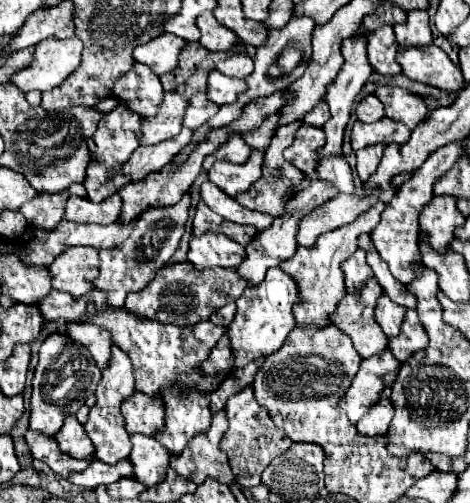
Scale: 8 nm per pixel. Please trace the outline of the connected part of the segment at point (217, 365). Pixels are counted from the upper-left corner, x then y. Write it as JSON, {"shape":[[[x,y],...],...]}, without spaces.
{"shape":[[[227,335],[221,337],[221,341],[217,343],[217,347],[213,349],[213,353],[209,355],[209,359],[203,363],[203,373],[215,375],[215,373],[231,373],[233,371],[233,353],[229,349],[229,339]]]}

